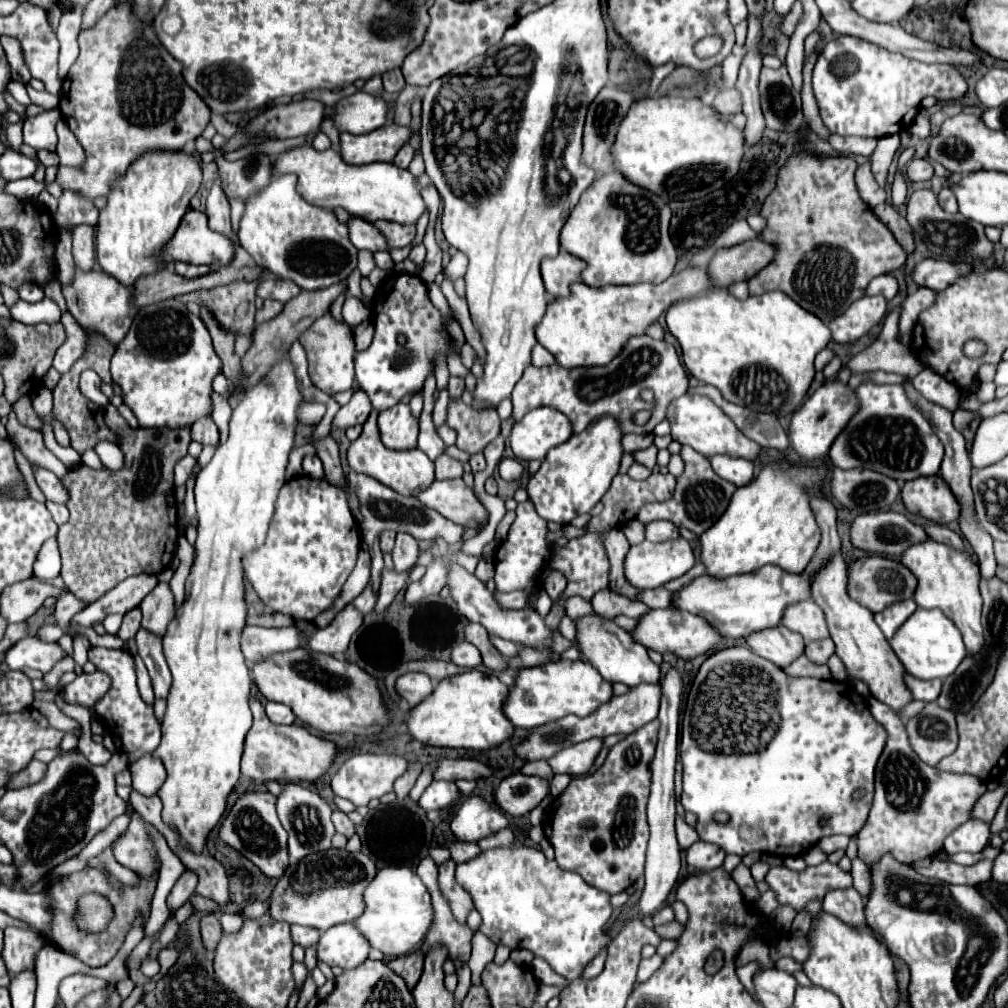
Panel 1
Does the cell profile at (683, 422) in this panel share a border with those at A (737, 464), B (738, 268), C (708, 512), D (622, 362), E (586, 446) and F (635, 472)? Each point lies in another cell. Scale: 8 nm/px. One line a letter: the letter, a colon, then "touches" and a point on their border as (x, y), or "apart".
A: touches (733, 456)
B: apart
C: touches (695, 450)
D: touches (671, 401)
E: apart
F: apart

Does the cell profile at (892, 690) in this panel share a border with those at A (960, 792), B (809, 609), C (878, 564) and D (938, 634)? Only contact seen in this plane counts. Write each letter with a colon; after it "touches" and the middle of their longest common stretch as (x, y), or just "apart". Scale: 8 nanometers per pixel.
A: touches (885, 704)
B: touches (824, 615)
C: touches (851, 597)
D: touches (896, 655)

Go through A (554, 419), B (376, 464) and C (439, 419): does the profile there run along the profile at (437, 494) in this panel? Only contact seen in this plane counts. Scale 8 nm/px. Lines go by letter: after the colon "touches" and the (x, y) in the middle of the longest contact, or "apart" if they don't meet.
A: apart
B: touches (425, 488)
C: apart

